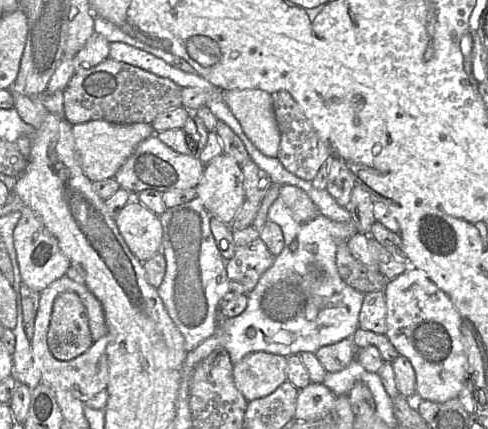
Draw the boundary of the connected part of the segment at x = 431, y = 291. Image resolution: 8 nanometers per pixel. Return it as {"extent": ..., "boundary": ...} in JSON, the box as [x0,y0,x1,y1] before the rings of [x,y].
{"extent":[383,267,467,403],"boundary":[[[414,267],[389,280],[383,293],[387,308],[385,335],[397,352],[410,361],[416,376],[416,396],[436,403],[458,397],[467,385],[466,348],[461,333],[462,318],[449,297],[422,270]]]}

